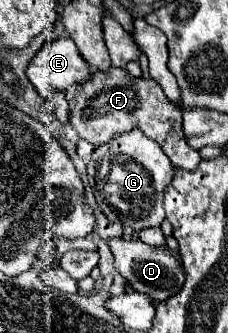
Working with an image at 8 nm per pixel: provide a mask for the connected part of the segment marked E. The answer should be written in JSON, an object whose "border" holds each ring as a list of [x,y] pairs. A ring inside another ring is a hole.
{"border":[[[61,37],[45,43],[27,69],[29,81],[43,97],[49,95],[47,85],[51,89],[65,91],[71,85],[87,81],[89,75],[91,67],[79,55],[79,49],[71,37]]]}

